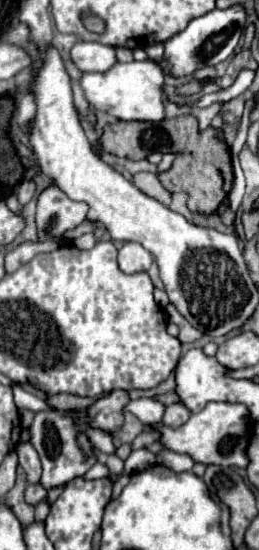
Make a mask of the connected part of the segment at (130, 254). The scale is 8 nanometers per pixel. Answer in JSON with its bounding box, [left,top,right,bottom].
[118,243,152,273]

